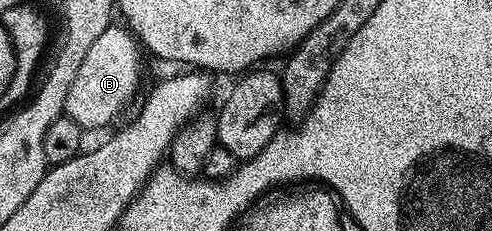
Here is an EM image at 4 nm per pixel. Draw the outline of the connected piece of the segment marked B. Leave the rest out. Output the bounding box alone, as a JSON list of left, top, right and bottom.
[65,25,142,129]

